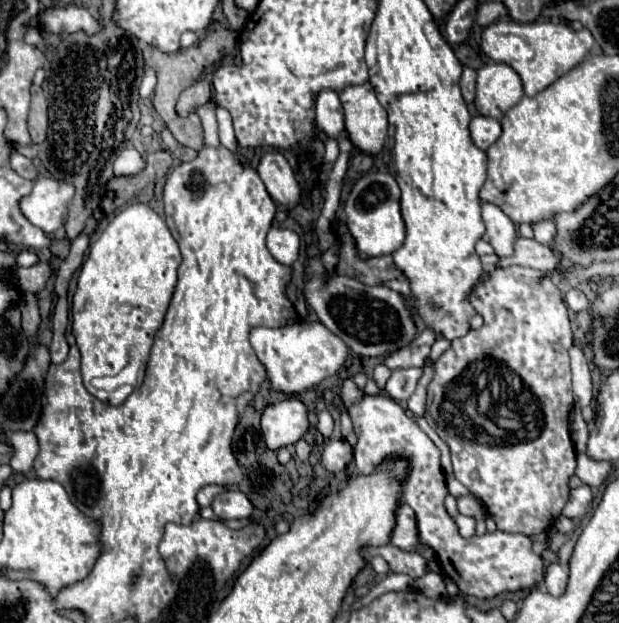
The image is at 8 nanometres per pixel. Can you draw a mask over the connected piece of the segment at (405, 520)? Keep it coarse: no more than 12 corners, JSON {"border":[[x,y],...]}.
{"border":[[407,503],[399,505],[391,543],[403,551],[419,545],[417,519]]}

